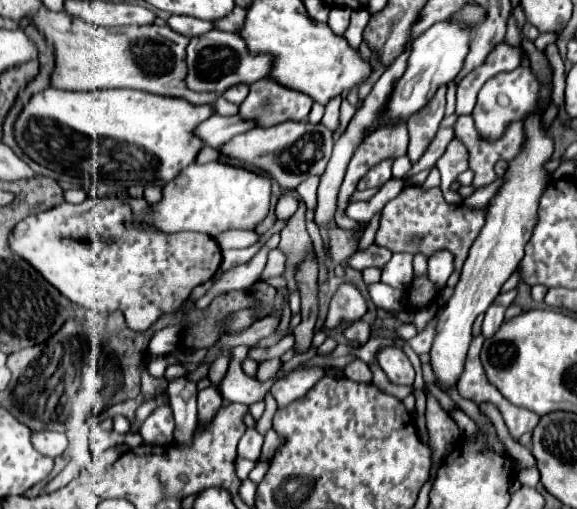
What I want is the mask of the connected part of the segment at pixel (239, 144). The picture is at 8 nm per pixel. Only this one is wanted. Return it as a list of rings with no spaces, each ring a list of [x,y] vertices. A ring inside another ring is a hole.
[[[287,120],[271,128],[257,126],[251,132],[231,138],[227,146],[221,146],[221,154],[225,158],[251,166],[255,170],[261,170],[263,174],[277,180],[281,188],[287,188],[287,190],[293,190],[299,182],[303,182],[311,174],[323,174],[331,158],[331,150],[333,150],[331,130],[323,124],[311,124],[307,120],[301,120],[301,122]]]

